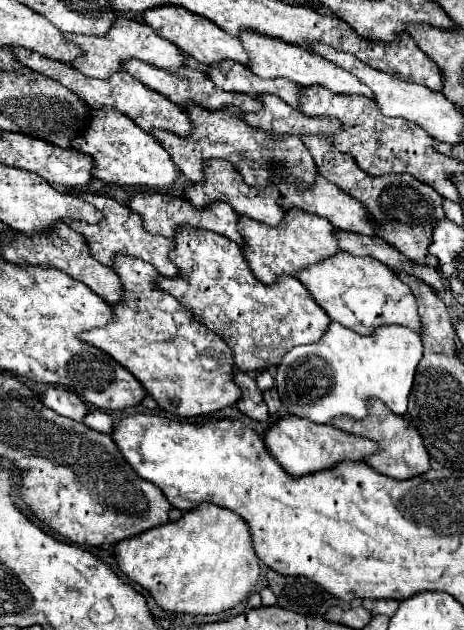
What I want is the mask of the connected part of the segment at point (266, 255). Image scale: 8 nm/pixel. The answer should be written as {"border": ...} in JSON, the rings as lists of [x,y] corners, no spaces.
{"border":[[[301,209],[287,211],[285,221],[277,227],[271,227],[247,217],[239,217],[239,229],[245,239],[245,247],[243,247],[245,259],[249,261],[253,275],[265,285],[273,285],[281,275],[295,277],[301,269],[341,253],[337,237],[333,235],[335,227],[323,217],[309,215]]]}

